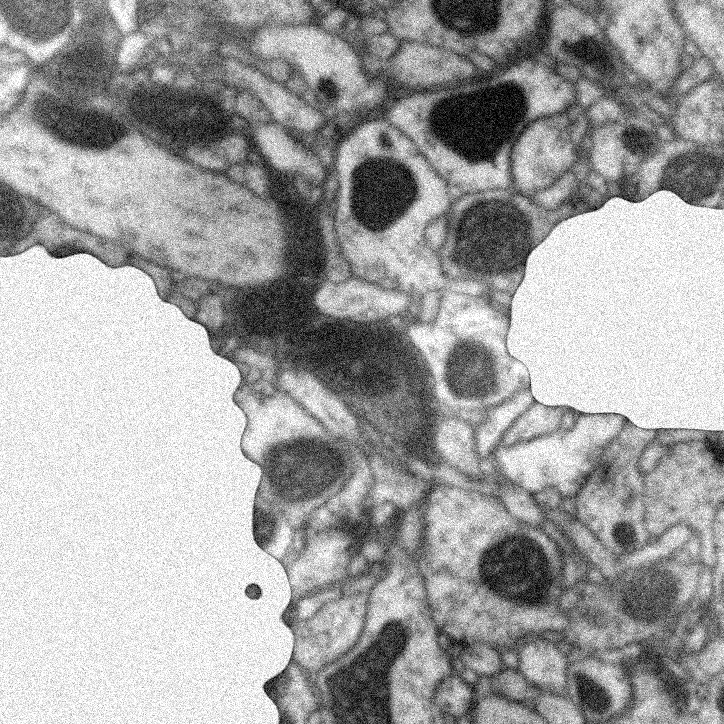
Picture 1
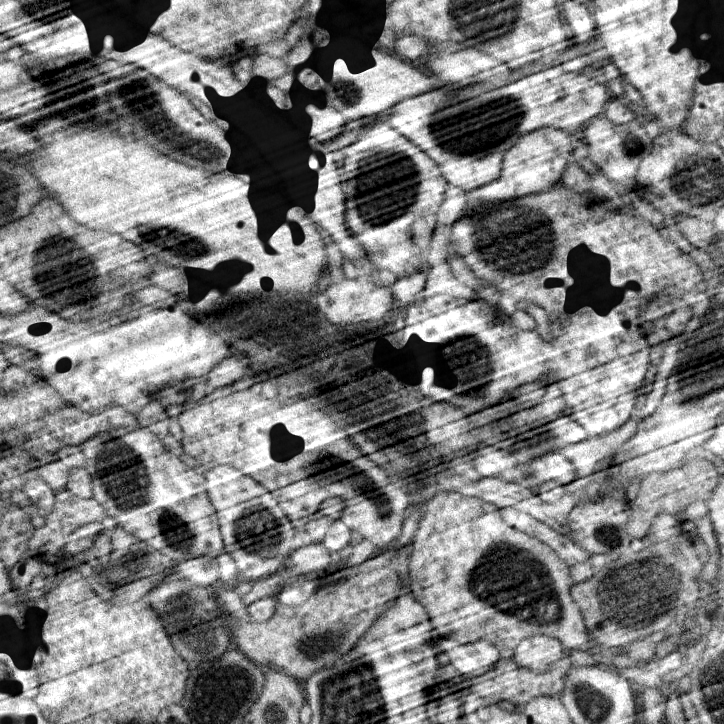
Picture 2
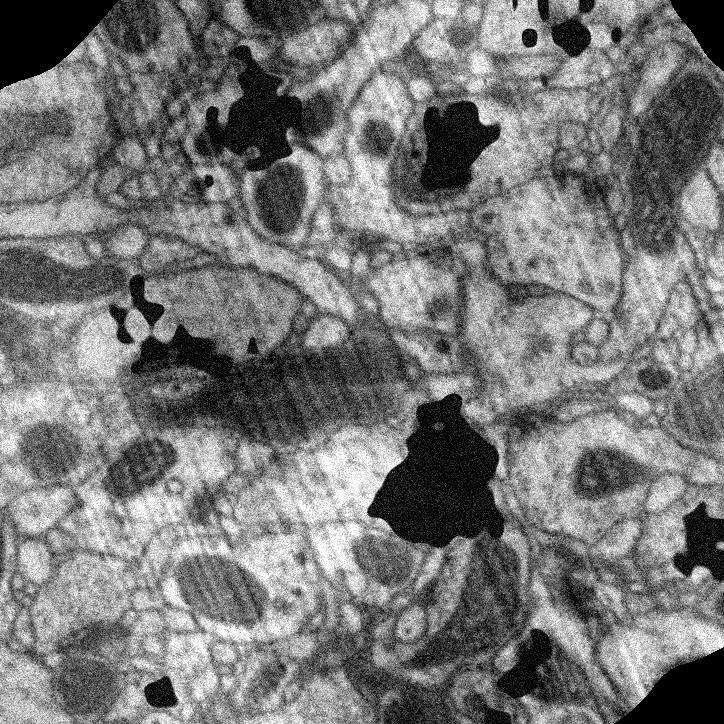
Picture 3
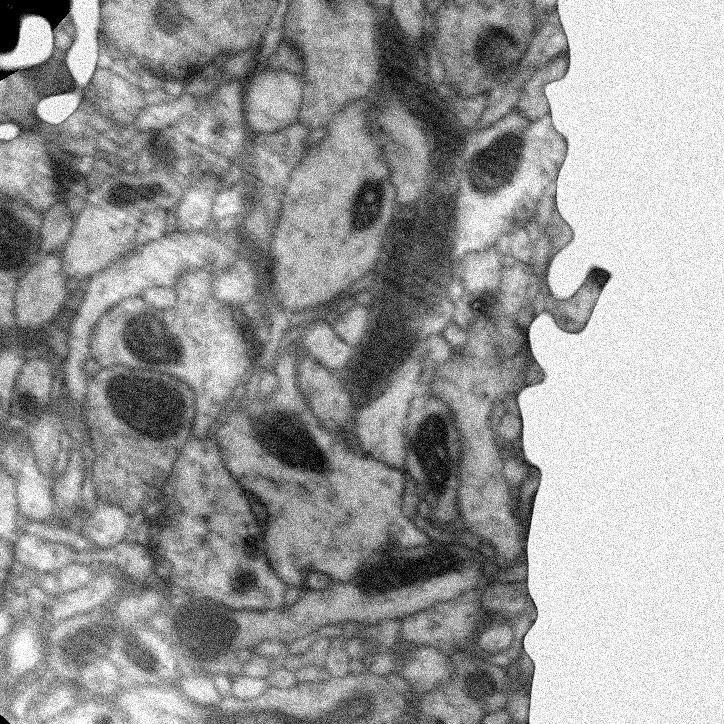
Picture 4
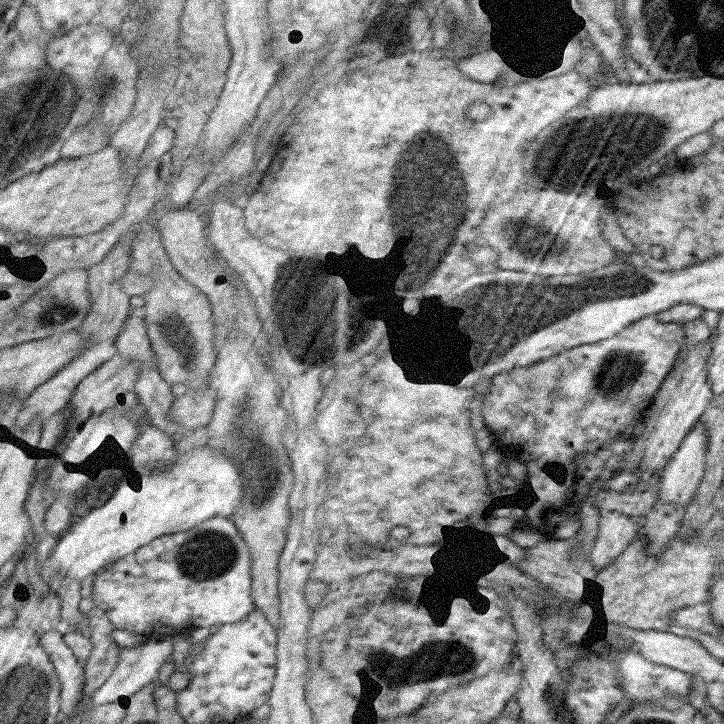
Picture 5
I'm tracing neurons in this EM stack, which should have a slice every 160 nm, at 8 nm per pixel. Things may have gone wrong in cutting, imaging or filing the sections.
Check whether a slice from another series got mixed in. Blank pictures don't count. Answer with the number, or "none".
5

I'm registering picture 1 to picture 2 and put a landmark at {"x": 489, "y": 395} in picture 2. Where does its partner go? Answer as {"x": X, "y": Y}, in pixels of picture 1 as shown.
{"x": 490, "y": 393}

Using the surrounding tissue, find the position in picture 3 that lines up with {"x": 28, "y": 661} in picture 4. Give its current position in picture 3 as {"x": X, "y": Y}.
{"x": 705, "y": 74}

